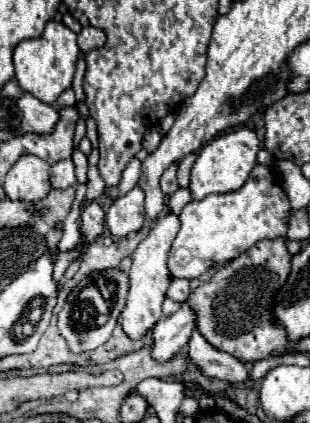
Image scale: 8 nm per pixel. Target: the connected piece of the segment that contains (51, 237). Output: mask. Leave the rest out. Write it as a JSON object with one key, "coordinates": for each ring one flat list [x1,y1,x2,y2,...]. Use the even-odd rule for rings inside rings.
{"coordinates":[[52,227,46,235,46,241,48,241,48,253,52,253,52,261,58,257,58,241,62,239,62,231]]}

